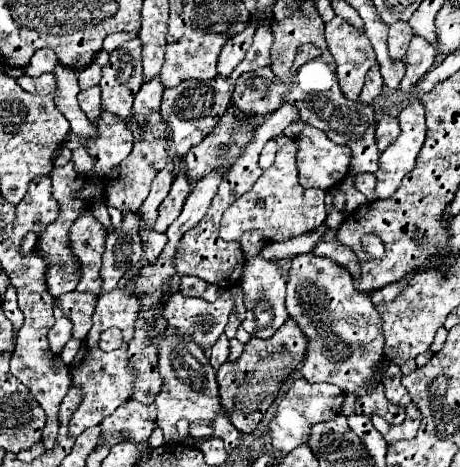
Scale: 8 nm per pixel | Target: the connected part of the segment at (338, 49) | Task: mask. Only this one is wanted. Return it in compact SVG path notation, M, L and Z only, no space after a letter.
M341 17L325 23L329 53L337 63L337 79L347 99L357 101L369 69L375 65L375 51L365 31L353 27Z

